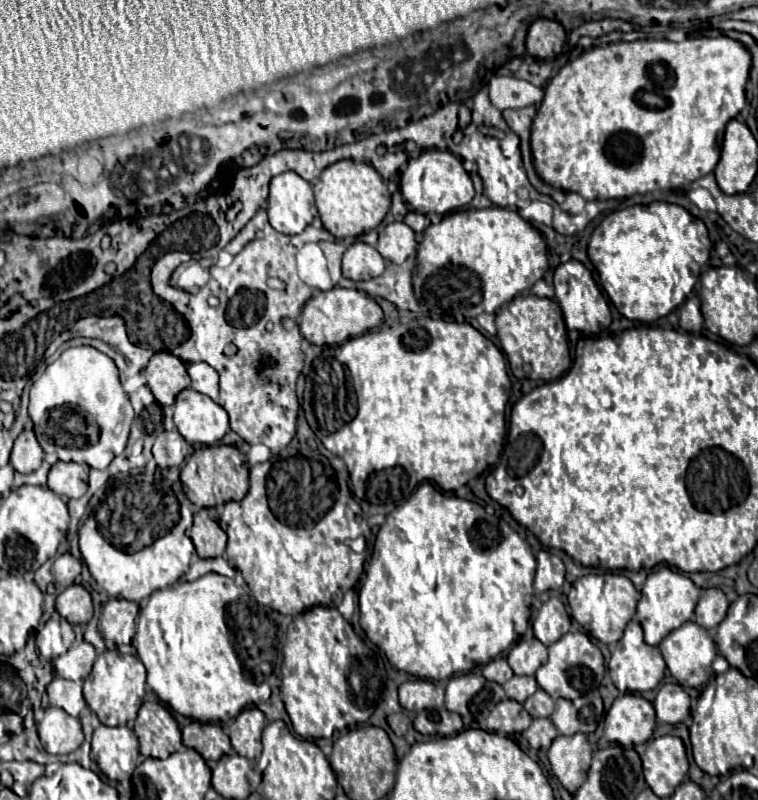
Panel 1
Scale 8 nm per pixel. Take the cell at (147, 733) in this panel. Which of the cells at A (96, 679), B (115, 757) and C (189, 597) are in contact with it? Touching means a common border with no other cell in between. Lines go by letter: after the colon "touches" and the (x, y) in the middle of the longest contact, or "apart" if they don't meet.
A: touches (139, 709)
B: touches (138, 745)
C: touches (165, 705)

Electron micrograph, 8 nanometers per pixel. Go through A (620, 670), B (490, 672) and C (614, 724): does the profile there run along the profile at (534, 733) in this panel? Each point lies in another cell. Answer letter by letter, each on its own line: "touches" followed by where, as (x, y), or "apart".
A: apart
B: apart
C: apart

